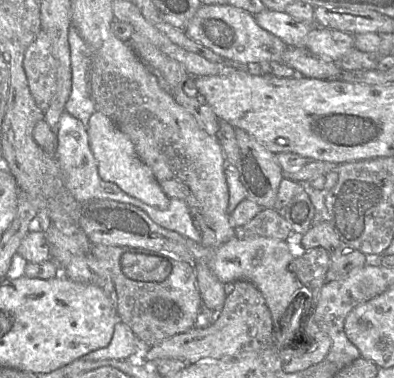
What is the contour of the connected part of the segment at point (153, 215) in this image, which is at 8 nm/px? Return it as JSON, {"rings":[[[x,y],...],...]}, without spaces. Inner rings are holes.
{"rings":[[[133,196],[130,197],[136,199],[137,207],[143,210],[159,226],[175,231],[193,241],[201,241],[200,233],[193,223],[186,202],[183,200],[172,198],[167,209],[161,210]]]}

